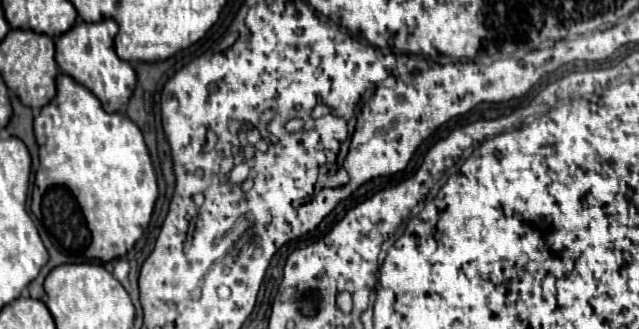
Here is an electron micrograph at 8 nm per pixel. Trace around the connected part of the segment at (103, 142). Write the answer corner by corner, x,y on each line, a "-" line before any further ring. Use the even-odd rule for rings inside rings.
59,74
55,98
43,106
35,118
35,138
41,164
35,174
31,212
51,234
51,242
57,246
63,244
61,250
77,262
111,262
125,256
143,236
157,200
155,170
137,124
125,114
105,112
99,98
95,98
85,86
77,84
67,74

